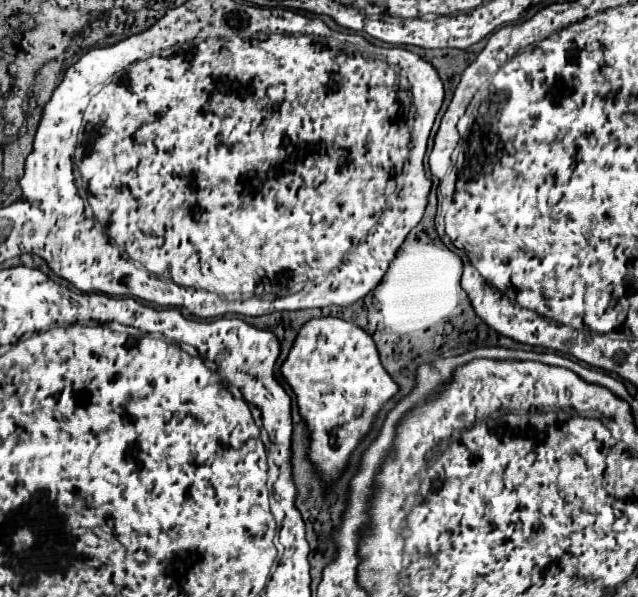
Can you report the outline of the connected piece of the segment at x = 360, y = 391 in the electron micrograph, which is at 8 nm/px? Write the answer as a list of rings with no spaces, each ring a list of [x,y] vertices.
[[[335,316],[313,318],[303,324],[287,360],[281,364],[281,376],[293,388],[299,414],[305,420],[307,438],[311,440],[307,448],[307,460],[313,464],[313,472],[325,486],[335,486],[345,472],[351,454],[357,450],[359,442],[371,432],[383,404],[399,392],[399,384],[395,384],[395,380],[383,368],[373,338],[357,324]]]

